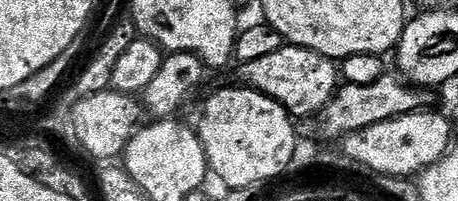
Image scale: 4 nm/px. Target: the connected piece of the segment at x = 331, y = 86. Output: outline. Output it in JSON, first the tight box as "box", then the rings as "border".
{"box":[237,46,340,118],"border":[[[283,46],[275,53],[265,55],[256,61],[248,61],[237,65],[238,76],[247,88],[254,88],[283,104],[291,117],[307,116],[313,118],[323,112],[328,102],[340,87],[340,68],[335,61],[326,56],[316,54],[307,48]]]}

